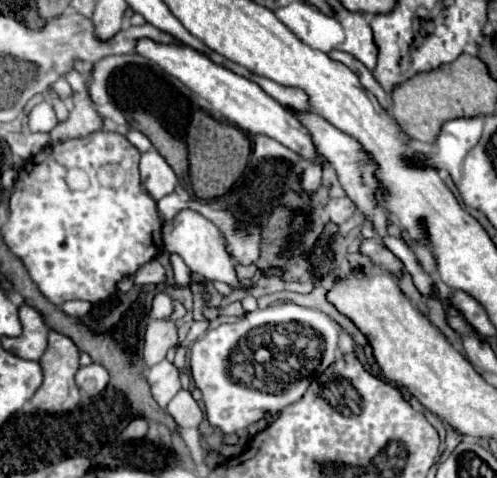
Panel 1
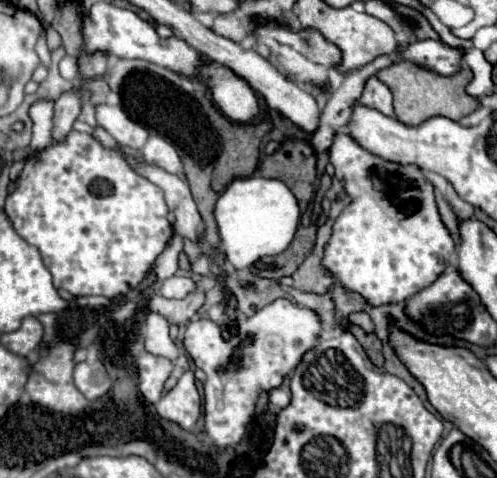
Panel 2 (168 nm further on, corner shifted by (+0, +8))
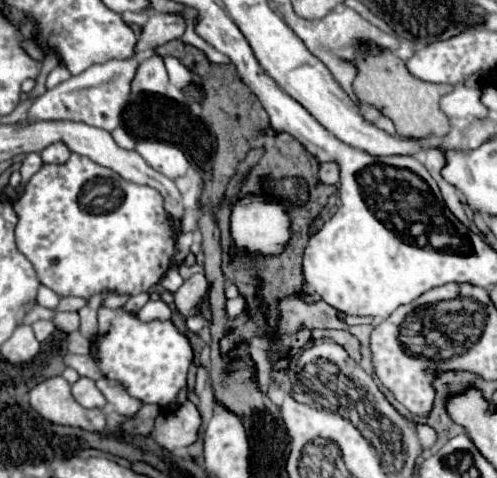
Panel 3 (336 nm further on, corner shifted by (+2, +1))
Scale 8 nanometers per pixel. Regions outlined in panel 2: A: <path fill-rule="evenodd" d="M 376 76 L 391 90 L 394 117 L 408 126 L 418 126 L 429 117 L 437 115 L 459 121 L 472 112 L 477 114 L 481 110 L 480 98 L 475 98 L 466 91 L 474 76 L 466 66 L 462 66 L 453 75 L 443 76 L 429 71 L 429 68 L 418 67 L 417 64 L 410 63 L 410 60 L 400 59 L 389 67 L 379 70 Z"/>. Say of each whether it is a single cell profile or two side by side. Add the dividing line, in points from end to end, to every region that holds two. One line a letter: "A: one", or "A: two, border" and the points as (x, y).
A: one

